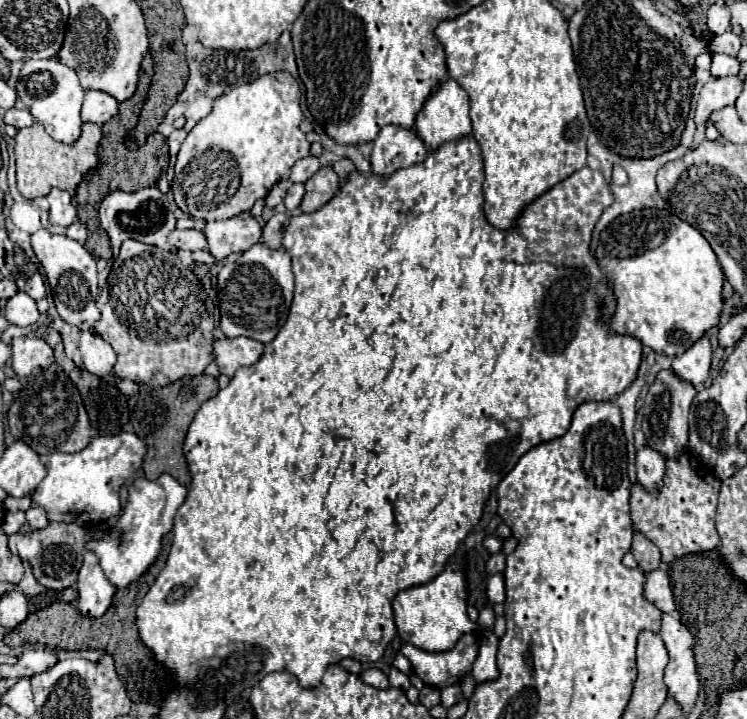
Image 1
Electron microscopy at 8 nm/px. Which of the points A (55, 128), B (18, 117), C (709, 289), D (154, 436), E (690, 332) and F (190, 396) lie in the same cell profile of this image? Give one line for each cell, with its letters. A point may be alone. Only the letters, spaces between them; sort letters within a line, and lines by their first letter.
A
B
C E
D F

